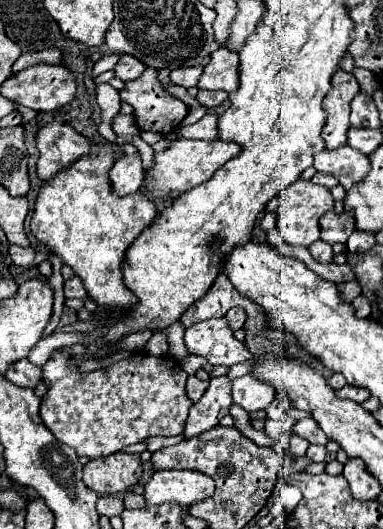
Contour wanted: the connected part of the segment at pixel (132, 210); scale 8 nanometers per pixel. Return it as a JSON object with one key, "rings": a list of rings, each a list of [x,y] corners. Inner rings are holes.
{"rings":[[[92,143],[88,155],[76,159],[50,181],[42,183],[30,229],[38,241],[62,259],[62,263],[74,269],[74,273],[84,281],[88,297],[92,297],[100,307],[126,309],[136,301],[136,297],[124,287],[120,265],[128,245],[132,245],[134,239],[154,221],[156,207],[142,193],[124,197],[112,193],[108,171],[114,163],[116,153],[110,145]]]}

